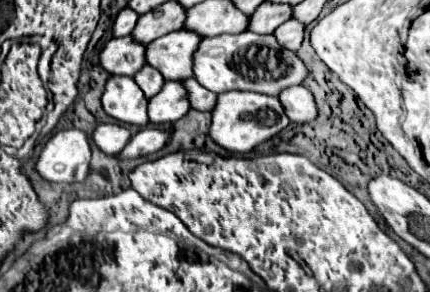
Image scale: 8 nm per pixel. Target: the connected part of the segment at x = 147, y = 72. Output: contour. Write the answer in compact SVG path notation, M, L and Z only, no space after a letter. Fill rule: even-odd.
M145 64L145 66L135 74L135 82L137 82L139 88L143 90L143 94L145 94L147 98L151 98L151 96L155 96L155 94L161 90L161 86L163 86L165 80L161 78L161 72L159 72L157 68Z

